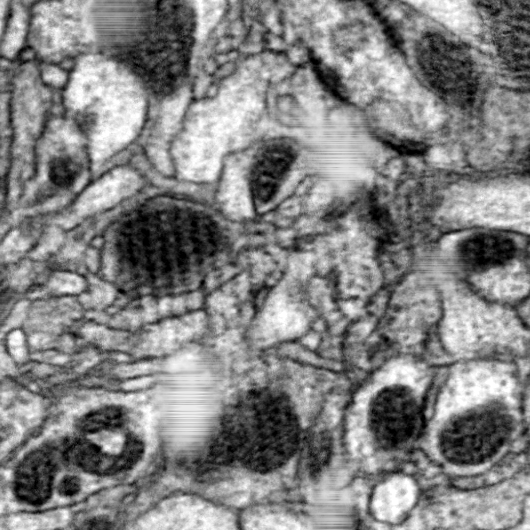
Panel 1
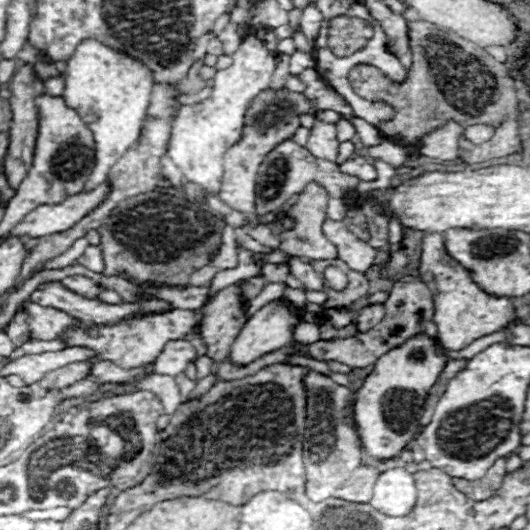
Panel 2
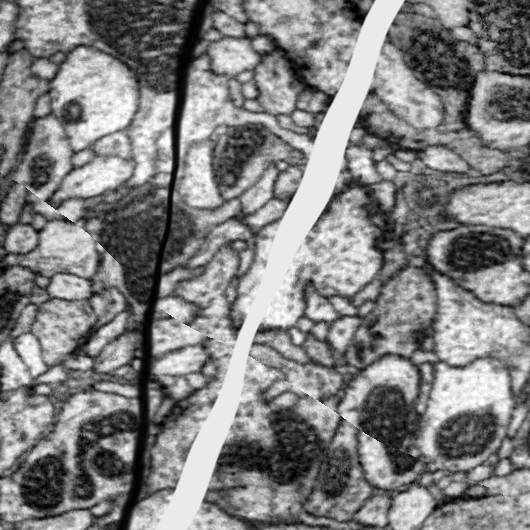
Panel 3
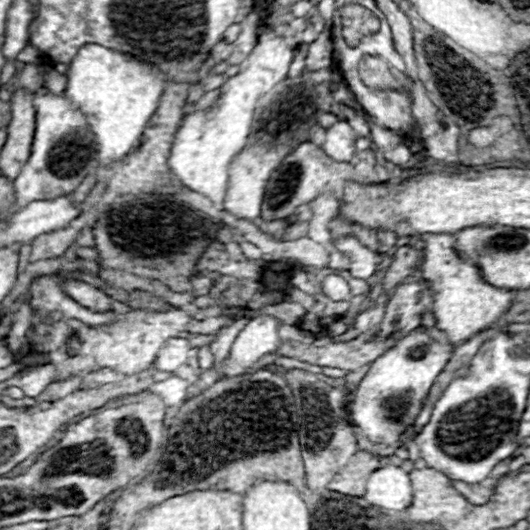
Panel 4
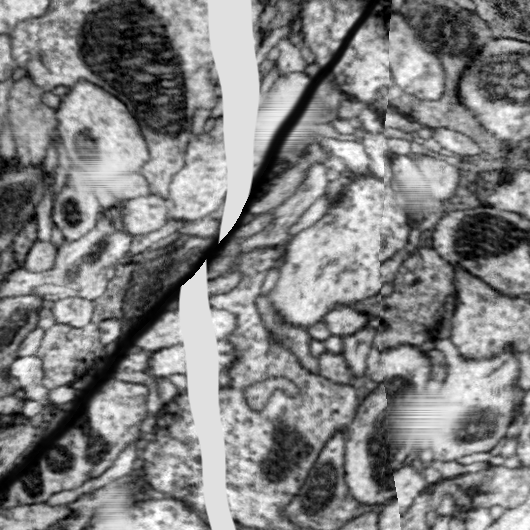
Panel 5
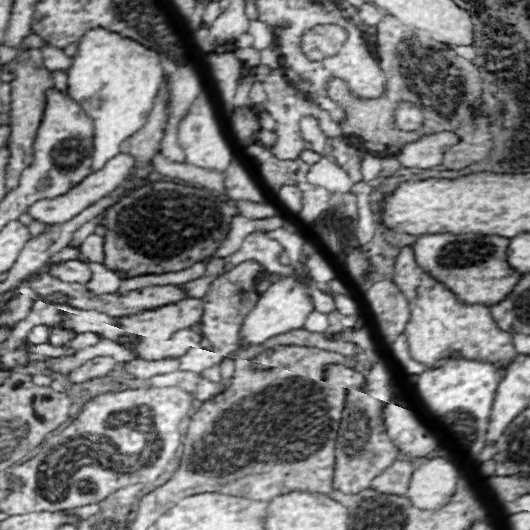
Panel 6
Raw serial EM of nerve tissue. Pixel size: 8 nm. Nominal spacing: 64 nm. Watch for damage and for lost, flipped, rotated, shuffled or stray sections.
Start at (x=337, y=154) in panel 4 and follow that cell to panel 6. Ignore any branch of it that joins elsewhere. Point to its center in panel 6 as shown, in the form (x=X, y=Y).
(x=288, y=105)

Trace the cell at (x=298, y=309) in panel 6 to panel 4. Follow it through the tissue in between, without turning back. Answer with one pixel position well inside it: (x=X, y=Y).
(x=260, y=337)

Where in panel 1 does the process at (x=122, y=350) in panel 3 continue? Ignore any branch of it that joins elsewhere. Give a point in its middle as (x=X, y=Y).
(x=83, y=361)

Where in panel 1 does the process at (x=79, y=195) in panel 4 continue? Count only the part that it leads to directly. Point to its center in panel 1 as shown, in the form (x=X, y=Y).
(x=109, y=101)

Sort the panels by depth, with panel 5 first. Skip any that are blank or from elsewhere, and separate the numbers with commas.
5, 3, 1, 6, 2, 4

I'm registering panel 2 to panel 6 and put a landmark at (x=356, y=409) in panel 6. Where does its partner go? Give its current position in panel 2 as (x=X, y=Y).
(x=321, y=419)

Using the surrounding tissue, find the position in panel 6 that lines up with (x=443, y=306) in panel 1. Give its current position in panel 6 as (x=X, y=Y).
(x=414, y=313)

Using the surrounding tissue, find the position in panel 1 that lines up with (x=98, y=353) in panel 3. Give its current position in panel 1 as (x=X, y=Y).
(x=83, y=348)

